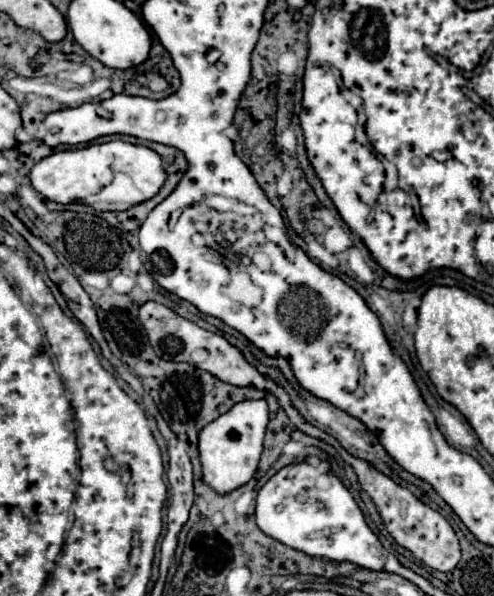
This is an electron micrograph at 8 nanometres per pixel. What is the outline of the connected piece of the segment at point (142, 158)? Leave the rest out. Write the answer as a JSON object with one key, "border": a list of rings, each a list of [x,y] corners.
{"border":[[[110,141],[102,145],[90,145],[86,149],[72,149],[72,151],[60,151],[52,153],[50,157],[44,157],[32,167],[32,187],[42,193],[46,199],[68,205],[68,203],[86,203],[94,207],[96,211],[118,211],[126,209],[134,203],[104,203],[104,201],[88,201],[92,195],[98,195],[106,185],[114,179],[114,169],[120,173],[130,175],[138,191],[142,193],[142,201],[152,199],[160,187],[166,181],[166,173],[162,169],[162,159],[158,153],[144,145],[132,145],[124,141]]]}

